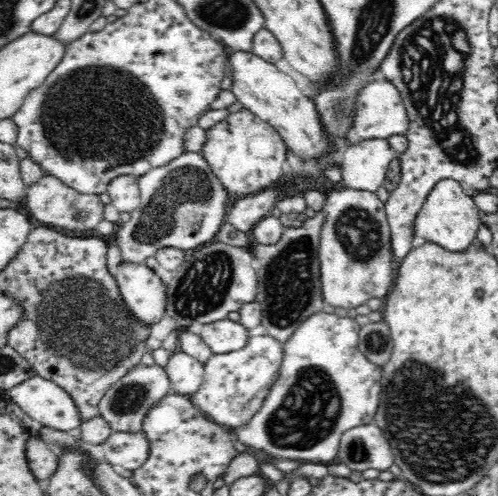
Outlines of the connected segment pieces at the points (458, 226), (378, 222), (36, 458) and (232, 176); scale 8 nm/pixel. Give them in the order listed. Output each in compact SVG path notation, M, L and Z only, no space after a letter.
M443 179L439 181L426 197L422 208L414 219L415 235L439 244L450 252L462 252L476 242L476 234L482 226L481 211L474 203L474 196L463 192L457 181Z
M332 191L323 211L326 216L319 240L323 302L338 308L356 308L372 298L385 300L395 281L385 203L375 192Z
M32 437L27 442L26 456L29 467L38 480L52 478L59 465L59 455L40 437Z
M242 109L206 130L206 142L200 153L224 191L237 198L262 192L279 183L282 164L286 160L284 143L274 127Z

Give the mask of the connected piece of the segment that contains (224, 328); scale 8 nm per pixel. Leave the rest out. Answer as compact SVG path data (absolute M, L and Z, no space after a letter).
M224 319L194 328L213 354L228 354L244 348L248 332L239 322Z

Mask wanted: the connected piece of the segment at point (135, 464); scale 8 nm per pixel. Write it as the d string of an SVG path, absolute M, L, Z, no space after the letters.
M142 430L137 433L113 432L103 443L107 462L126 470L136 470L148 458L148 441Z

